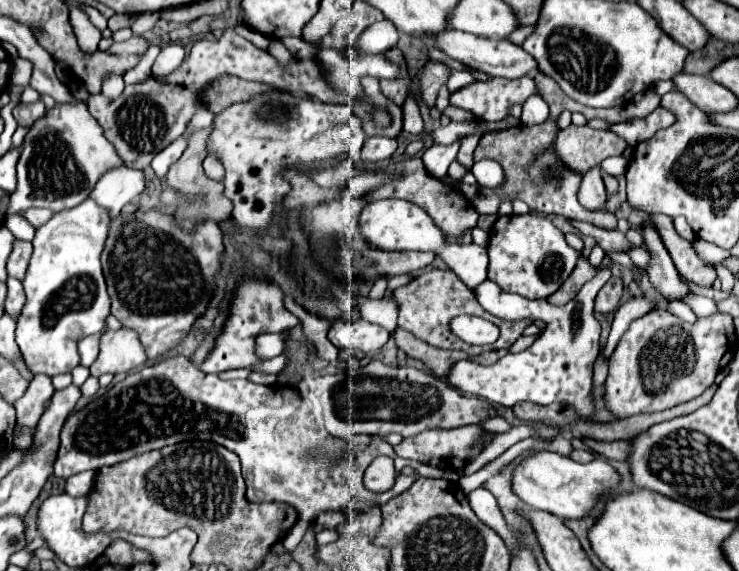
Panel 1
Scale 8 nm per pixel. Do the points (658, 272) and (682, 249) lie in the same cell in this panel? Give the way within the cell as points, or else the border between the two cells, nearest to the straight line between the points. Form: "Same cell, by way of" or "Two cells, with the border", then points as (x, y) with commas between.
Two cells, with the border (647, 219), (656, 229), (657, 235), (660, 235), (680, 276), (687, 281)

